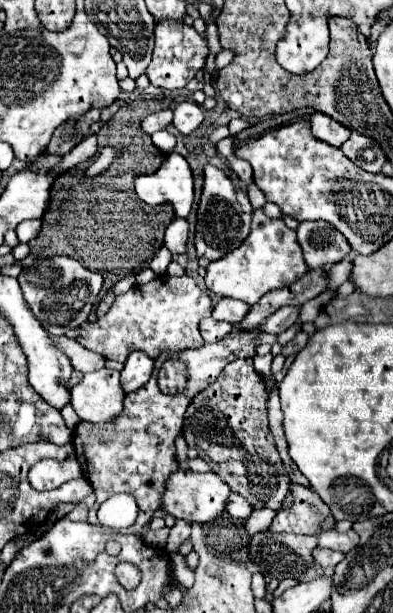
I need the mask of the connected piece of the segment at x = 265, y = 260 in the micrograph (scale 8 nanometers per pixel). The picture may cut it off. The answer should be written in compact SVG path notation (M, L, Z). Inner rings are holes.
M263 209L253 213L253 225L249 237L223 259L211 261L205 275L205 287L221 297L241 299L245 303L259 303L259 299L273 291L295 283L301 275L307 273L303 261L303 251L297 243L297 235L281 219L269 219Z

